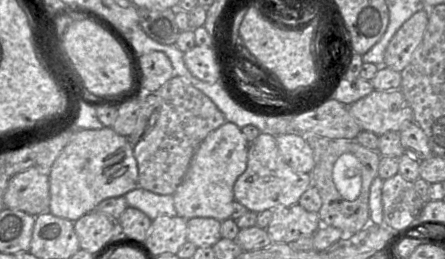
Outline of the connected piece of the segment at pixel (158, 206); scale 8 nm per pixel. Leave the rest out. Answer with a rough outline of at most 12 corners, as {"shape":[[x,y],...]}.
{"shape":[[142,187],[128,192],[130,207],[151,220],[178,216],[173,194],[161,195]]}

